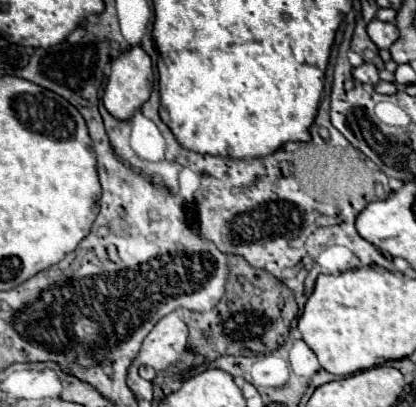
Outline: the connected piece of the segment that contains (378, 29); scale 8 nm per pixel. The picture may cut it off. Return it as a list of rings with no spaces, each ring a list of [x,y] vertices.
[[[373,19],[373,21],[367,25],[367,33],[369,33],[371,41],[373,41],[379,49],[389,49],[389,47],[397,41],[395,33],[399,33],[399,31],[397,31],[395,23],[383,23],[383,21],[379,21],[379,19]]]

